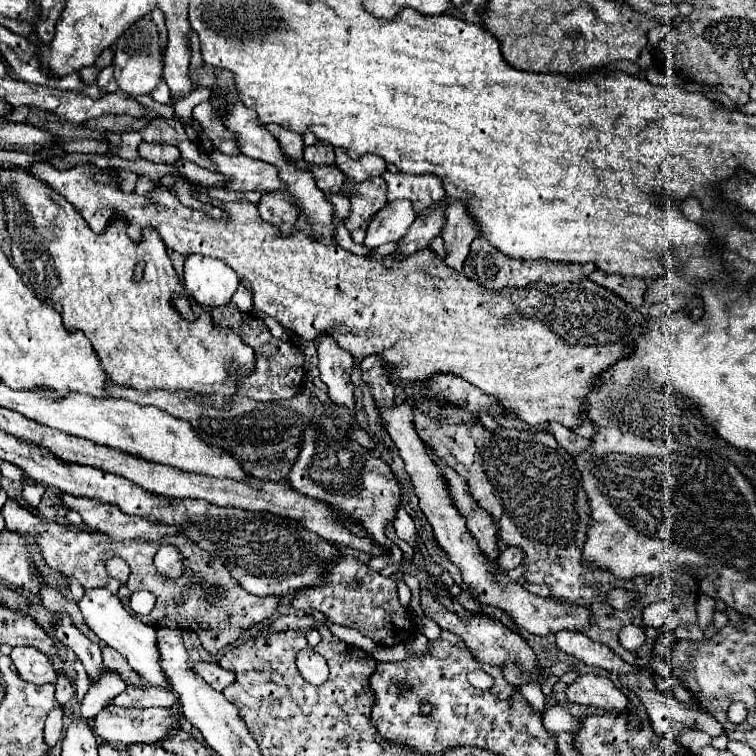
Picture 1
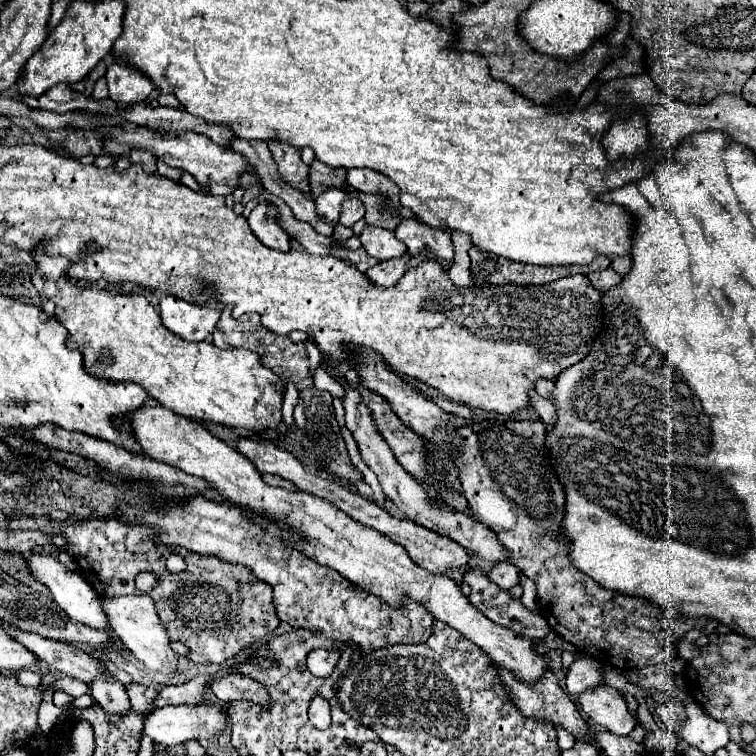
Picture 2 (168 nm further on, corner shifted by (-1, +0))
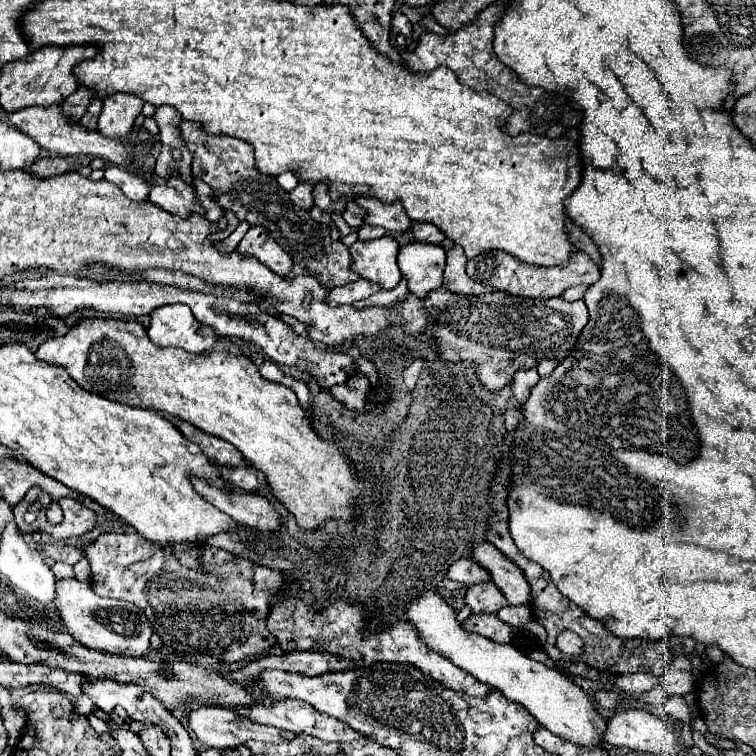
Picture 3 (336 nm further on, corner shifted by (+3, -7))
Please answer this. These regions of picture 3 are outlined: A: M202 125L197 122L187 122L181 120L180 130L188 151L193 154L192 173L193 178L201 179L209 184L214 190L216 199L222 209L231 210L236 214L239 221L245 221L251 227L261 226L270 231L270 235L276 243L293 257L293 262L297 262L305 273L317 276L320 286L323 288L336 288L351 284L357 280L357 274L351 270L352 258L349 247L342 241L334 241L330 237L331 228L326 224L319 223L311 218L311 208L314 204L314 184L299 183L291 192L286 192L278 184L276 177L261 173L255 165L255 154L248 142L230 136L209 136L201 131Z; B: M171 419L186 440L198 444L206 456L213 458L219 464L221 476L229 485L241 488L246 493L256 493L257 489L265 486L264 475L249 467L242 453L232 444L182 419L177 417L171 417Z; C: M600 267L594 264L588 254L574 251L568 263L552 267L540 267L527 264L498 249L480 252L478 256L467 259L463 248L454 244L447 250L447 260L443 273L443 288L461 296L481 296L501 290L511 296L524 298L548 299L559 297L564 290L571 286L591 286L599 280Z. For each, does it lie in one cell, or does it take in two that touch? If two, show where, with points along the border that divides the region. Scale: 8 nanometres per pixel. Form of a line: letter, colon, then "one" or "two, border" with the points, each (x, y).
A: two, border (289, 193), (289, 198), (298, 207), (310, 211)
B: two, border (247, 465), (233, 466), (224, 464), (220, 466)
C: two, border (467, 259), (466, 272), (473, 279), (484, 283), (494, 291)

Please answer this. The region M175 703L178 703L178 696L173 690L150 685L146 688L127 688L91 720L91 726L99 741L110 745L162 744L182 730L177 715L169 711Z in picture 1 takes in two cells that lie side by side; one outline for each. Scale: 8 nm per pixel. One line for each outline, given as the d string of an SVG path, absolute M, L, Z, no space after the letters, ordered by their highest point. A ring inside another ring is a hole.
M147 685L146 688L127 688L114 698L112 704L125 708L170 708L178 703L173 690Z
M108 705L91 720L91 726L99 741L107 744L121 744L132 746L133 744L162 744L170 737L174 737L181 729L177 715L169 711L169 708L125 708Z

